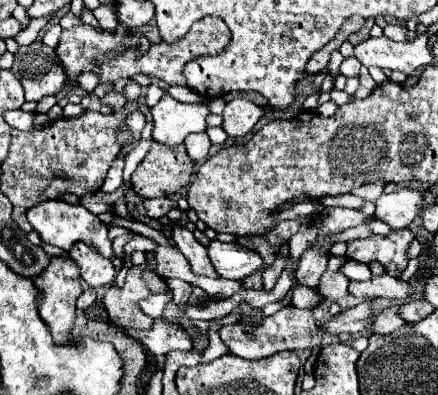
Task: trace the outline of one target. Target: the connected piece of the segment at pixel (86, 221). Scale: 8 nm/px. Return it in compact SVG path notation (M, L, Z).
M46 200L44 204L38 204L36 208L28 210L28 222L32 224L32 228L38 232L38 236L42 238L42 242L58 246L62 250L70 250L76 242L84 242L88 244L92 250L96 250L98 254L102 254L104 258L112 258L112 242L108 238L108 226L102 224L98 220L98 216L94 216L92 212L88 212L84 206L76 204L66 204L62 200Z

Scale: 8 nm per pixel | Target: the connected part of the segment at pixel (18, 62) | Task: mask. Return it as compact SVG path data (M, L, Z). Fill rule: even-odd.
M34 42L30 46L20 46L14 56L12 72L22 82L28 102L56 96L64 88L66 72L54 48L44 42Z

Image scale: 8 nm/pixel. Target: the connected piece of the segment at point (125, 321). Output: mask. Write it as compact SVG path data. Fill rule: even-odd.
M132 266L126 274L126 282L122 288L110 286L104 294L104 306L108 310L110 322L120 328L140 328L148 330L152 320L136 308L136 302L148 298L152 292L146 288L142 280L142 272L146 266Z

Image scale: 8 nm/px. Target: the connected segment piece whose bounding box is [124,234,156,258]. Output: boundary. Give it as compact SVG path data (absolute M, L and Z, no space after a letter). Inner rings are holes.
M134 236L126 246L124 246L124 252L126 252L126 258L132 254L132 252L136 252L136 250L142 250L142 252L152 252L156 248L156 242L154 240L150 240L150 238L146 238L146 236Z

